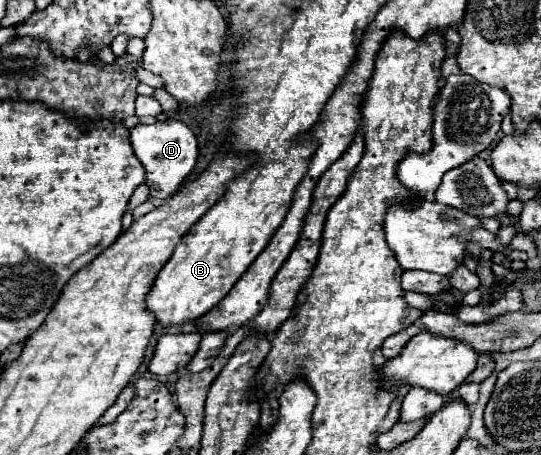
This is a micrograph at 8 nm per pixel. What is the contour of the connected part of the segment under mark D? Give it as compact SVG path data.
M177 119L157 121L151 125L137 123L131 129L131 145L133 145L135 155L139 157L139 161L143 163L147 171L145 185L151 189L151 197L155 199L171 197L179 189L183 179L191 173L197 161L197 139L193 131Z

